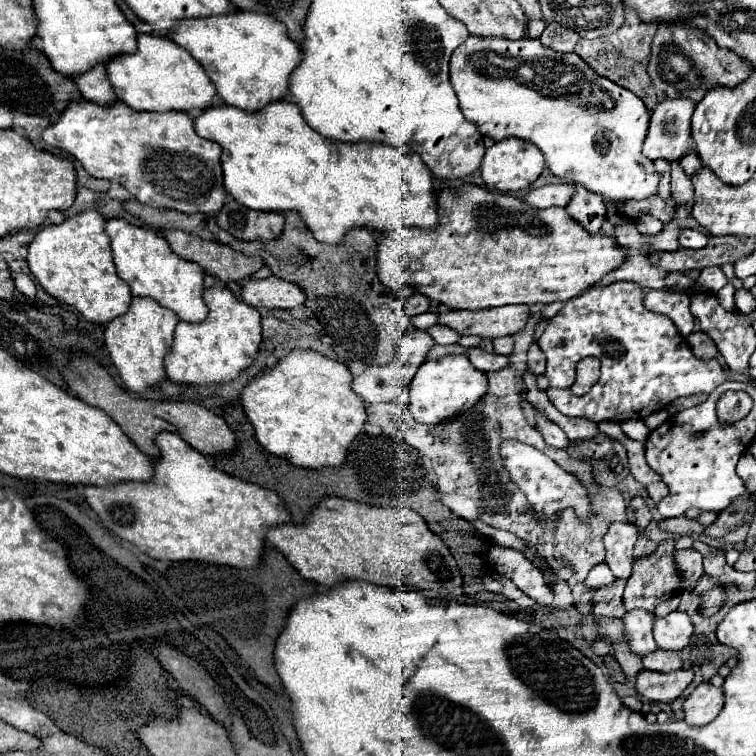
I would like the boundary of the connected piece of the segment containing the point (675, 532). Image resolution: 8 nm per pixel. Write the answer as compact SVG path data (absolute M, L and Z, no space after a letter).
M686 516L664 518L664 520L658 522L658 528L660 528L662 532L672 534L672 536L684 536L684 534L688 534L688 536L696 534L696 536L700 536L700 534L704 532L704 526L700 526L696 520L688 520Z

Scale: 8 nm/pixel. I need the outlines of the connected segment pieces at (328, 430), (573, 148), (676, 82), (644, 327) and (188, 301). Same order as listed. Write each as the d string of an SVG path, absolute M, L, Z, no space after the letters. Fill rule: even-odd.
M294 348L276 366L264 370L258 378L248 382L242 390L242 408L254 428L256 440L268 452L292 462L302 468L322 468L322 466L340 466L348 454L350 442L362 432L366 422L364 400L352 390L350 370L338 362L322 356L314 350Z
M470 36L470 38L468 38L462 46L458 46L458 48L454 50L454 54L452 54L452 60L450 60L450 82L452 82L452 88L454 88L456 96L458 96L460 110L462 110L462 114L464 114L466 120L474 122L484 136L490 136L490 138L494 138L494 140L502 140L502 138L508 138L508 136L516 136L516 138L522 138L522 140L526 140L526 142L536 144L536 146L540 148L540 152L544 154L544 158L546 158L546 166L548 166L550 172L552 172L554 176L558 176L560 180L580 184L580 186L584 186L586 190L592 190L592 192L604 196L606 200L614 200L614 202L646 200L646 198L658 194L658 186L660 186L662 174L656 172L654 162L648 160L648 158L642 154L642 146L644 146L644 140L646 140L646 134L648 134L648 126L650 126L650 110L644 106L644 102L642 102L636 94L632 94L630 90L618 86L616 82L612 82L612 80L602 78L600 74L596 74L578 54L556 52L556 50L552 50L552 48L542 46L538 38L508 40L508 38L480 38L480 36Z
M658 26L650 58L648 76L656 88L658 102L674 98L690 98L692 102L700 102L700 98L704 98L712 86L736 86L752 68L750 62L742 60L732 50L718 48L706 34L700 34L700 30L680 30L680 26L676 26L676 30Z
M614 282L604 288L592 288L584 294L568 300L564 308L550 320L544 334L538 340L538 346L548 358L546 376L550 380L550 402L566 416L584 416L592 422L612 420L612 422L626 422L626 420L644 420L653 412L666 408L674 398L692 396L692 394L710 394L716 390L726 378L724 368L718 364L716 358L700 360L692 354L684 336L676 330L674 322L666 316L654 314L644 308L642 304L642 288L634 282ZM594 356L600 360L600 378L584 396L572 396L568 392L570 384L574 384L574 370L582 358Z
M110 218L106 222L106 234L112 242L116 272L130 286L132 296L154 298L160 306L176 312L180 320L186 322L202 322L206 318L208 308L202 302L204 270L196 262L178 258L156 230L128 224L124 218Z

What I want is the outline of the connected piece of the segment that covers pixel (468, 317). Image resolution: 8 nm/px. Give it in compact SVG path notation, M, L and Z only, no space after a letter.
M526 304L482 308L482 310L446 310L440 314L440 324L454 328L460 334L476 334L482 338L514 336L526 326L530 308Z

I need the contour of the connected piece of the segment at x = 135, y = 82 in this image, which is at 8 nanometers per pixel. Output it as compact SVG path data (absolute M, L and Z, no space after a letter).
M138 34L136 52L112 56L106 62L106 70L116 96L134 110L204 110L212 106L216 94L204 68L192 58L192 54L166 36Z

